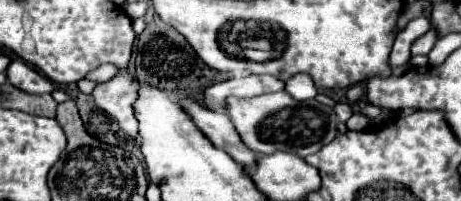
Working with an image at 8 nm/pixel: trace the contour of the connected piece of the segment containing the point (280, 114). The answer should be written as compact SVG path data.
M286 91L280 93L266 93L256 97L228 97L226 99L226 113L236 127L242 143L250 147L254 153L274 153L274 151L288 151L296 153L298 157L308 157L328 145L338 129L336 129L336 113L332 107L318 103L316 99L310 101L296 101Z

